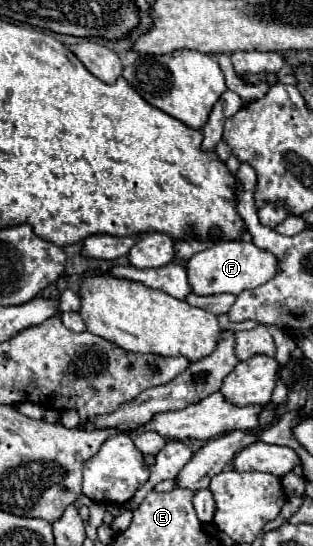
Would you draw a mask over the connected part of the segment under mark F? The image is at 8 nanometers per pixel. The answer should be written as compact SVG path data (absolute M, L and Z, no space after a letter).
M219 241L213 247L195 253L185 267L191 291L195 295L219 295L219 293L239 295L245 289L253 289L267 283L277 273L277 259L269 251L263 251L253 243Z

